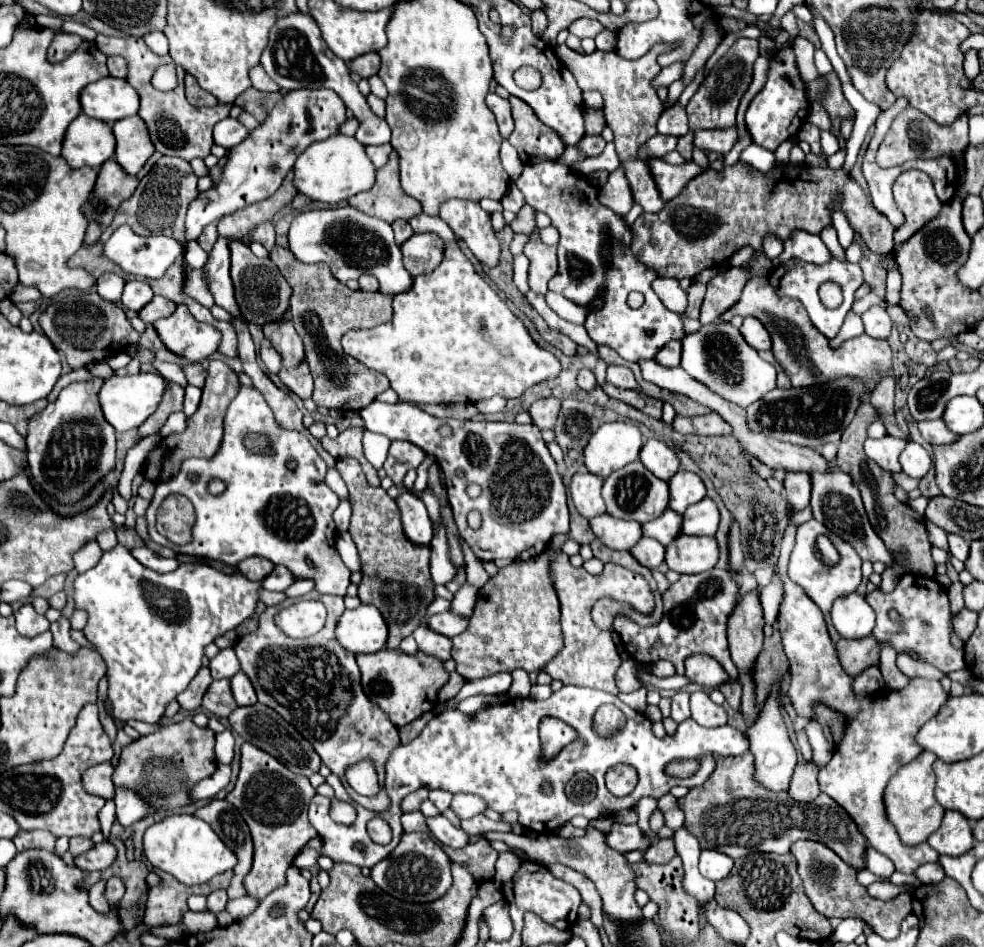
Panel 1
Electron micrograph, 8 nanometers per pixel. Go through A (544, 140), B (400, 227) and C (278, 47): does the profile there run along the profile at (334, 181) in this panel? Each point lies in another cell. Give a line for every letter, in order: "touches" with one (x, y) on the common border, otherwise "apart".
A: apart
B: apart
C: touches (359, 141)

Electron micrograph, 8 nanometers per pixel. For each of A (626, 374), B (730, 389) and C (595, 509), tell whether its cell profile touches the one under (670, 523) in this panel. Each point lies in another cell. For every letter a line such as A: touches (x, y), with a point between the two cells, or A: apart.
A: apart
B: apart
C: apart

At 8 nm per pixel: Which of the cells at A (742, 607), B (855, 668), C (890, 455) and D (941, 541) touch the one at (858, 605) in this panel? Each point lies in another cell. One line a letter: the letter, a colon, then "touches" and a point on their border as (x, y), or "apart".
A: apart
B: touches (856, 638)
C: apart
D: apart

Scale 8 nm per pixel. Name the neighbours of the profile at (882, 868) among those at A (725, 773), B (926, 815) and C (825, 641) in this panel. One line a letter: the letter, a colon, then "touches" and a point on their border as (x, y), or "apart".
A: touches (863, 856)
B: apart
C: touches (884, 854)

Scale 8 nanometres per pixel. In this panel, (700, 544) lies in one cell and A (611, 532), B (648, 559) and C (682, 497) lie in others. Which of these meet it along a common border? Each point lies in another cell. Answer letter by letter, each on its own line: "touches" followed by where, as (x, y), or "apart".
A: apart
B: touches (665, 553)
C: apart

